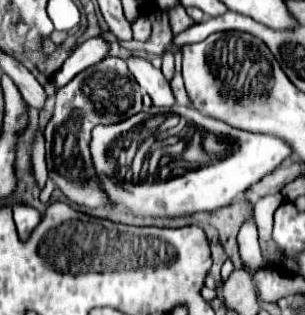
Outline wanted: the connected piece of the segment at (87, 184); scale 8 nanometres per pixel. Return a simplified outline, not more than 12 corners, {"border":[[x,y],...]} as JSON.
{"border":[[106,57],[56,91],[48,177],[72,203],[108,205],[90,131],[142,111],[126,61]]}

